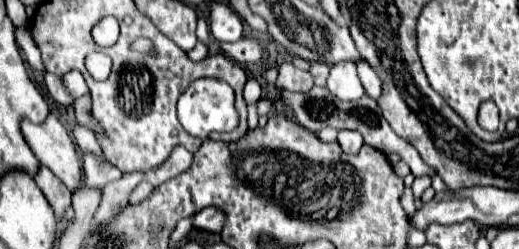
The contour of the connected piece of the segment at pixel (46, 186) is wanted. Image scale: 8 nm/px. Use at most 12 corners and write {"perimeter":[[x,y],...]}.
{"perimeter":[[43,168],[35,182],[53,206],[63,216],[71,204],[69,188]]}

